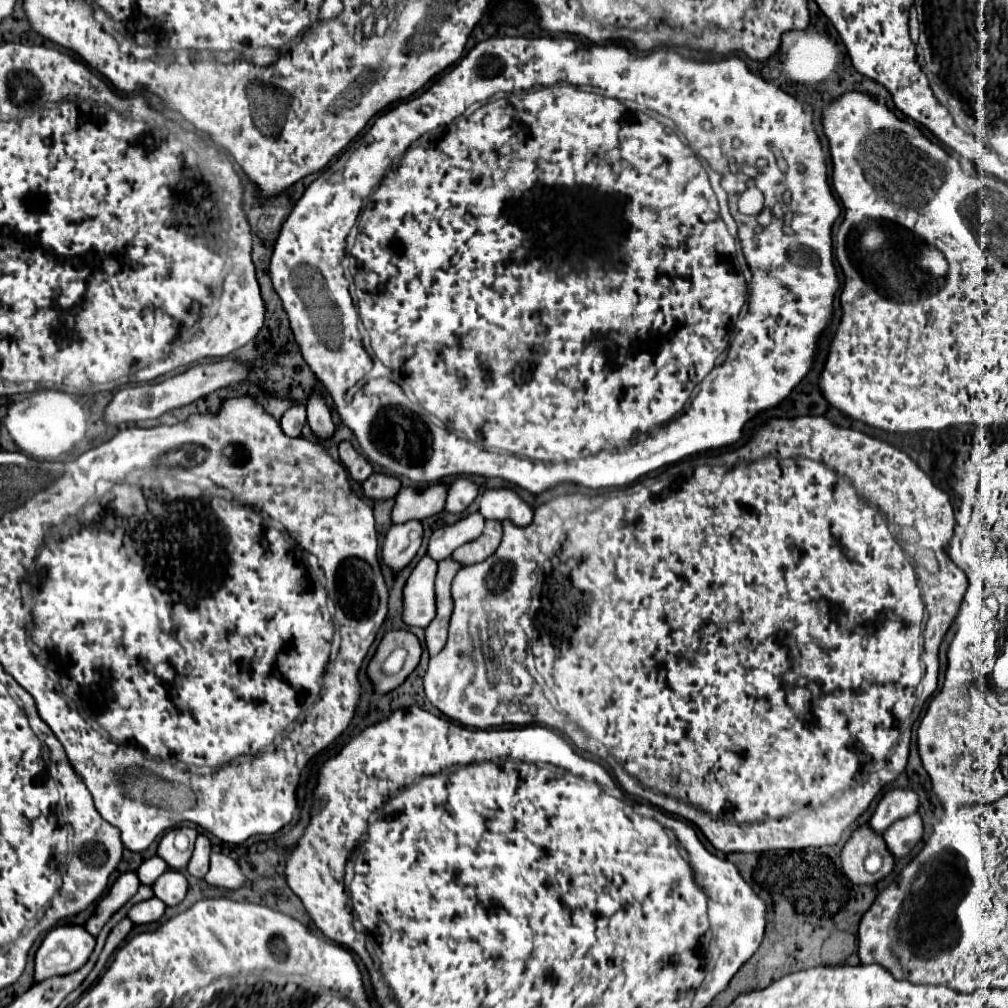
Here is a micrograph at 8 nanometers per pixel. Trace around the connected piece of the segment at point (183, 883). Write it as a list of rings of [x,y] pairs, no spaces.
[[[165,871],[153,885],[153,893],[155,897],[159,897],[165,905],[177,905],[183,901],[185,893],[189,889],[189,883],[187,883],[187,877],[179,871]]]

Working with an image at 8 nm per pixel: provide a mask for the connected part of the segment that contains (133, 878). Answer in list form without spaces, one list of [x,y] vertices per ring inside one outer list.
[[[127,871],[123,875],[119,875],[119,879],[111,885],[109,893],[97,903],[93,915],[89,917],[89,921],[85,923],[85,929],[91,933],[91,935],[99,935],[99,931],[103,929],[103,925],[109,921],[109,917],[121,909],[135,893],[137,893],[137,887],[139,887],[139,877],[135,871]]]

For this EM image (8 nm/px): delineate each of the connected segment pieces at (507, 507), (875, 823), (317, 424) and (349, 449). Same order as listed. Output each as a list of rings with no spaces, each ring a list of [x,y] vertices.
[[[499,487],[499,489],[487,489],[481,495],[479,511],[485,519],[511,519],[515,525],[529,525],[533,521],[533,507],[527,505],[513,489]]]
[[[901,787],[889,789],[881,797],[881,801],[879,801],[879,805],[877,805],[877,809],[875,809],[869,825],[877,833],[883,833],[893,821],[915,813],[917,807],[919,807],[919,795],[915,791],[901,789]]]
[[[311,391],[309,399],[307,399],[307,421],[309,421],[311,429],[315,431],[317,439],[327,439],[333,435],[335,427],[333,427],[331,413],[329,413],[329,407],[327,407],[321,391]]]
[[[341,441],[341,445],[339,445],[339,457],[341,457],[343,465],[347,467],[349,475],[355,481],[361,481],[363,483],[373,473],[371,463],[349,441]]]

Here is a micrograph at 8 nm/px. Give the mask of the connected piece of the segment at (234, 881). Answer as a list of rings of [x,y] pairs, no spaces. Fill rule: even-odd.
[[[213,853],[211,855],[211,869],[205,875],[205,881],[215,887],[225,887],[225,889],[239,889],[245,883],[245,875],[239,867],[237,861],[233,861],[227,855]]]

